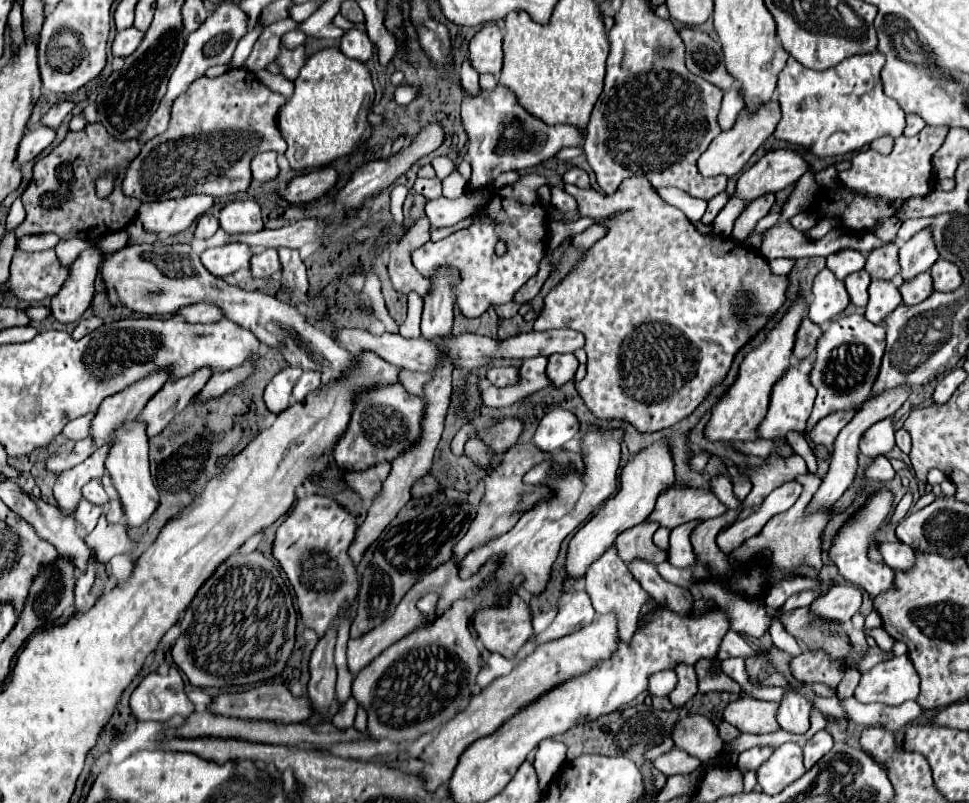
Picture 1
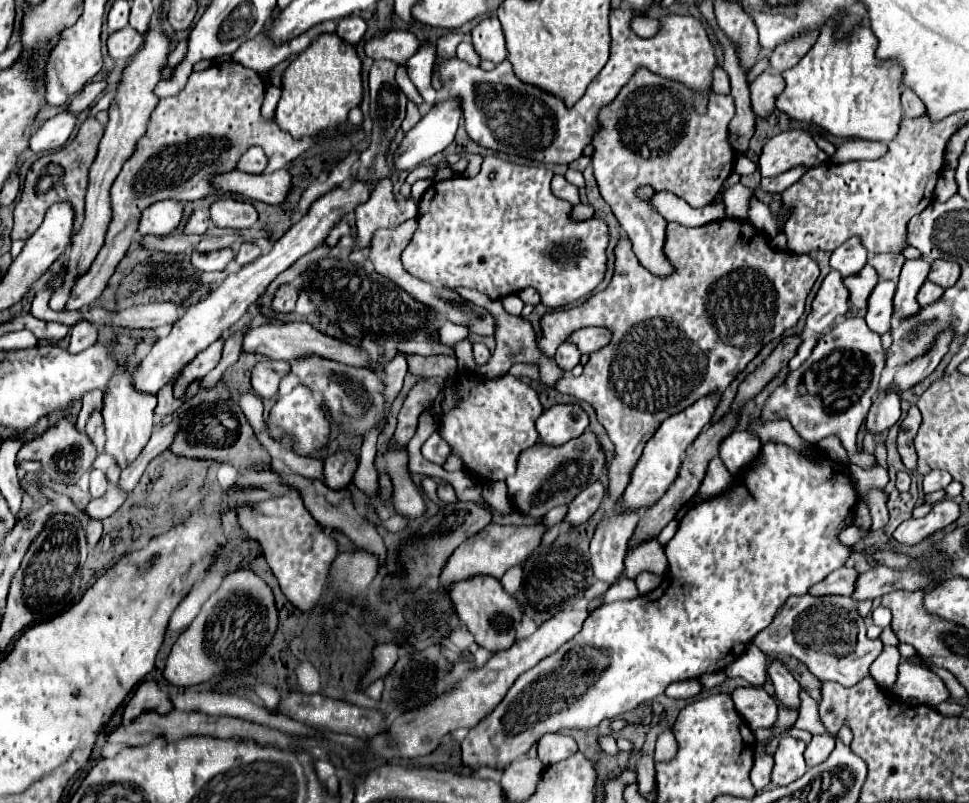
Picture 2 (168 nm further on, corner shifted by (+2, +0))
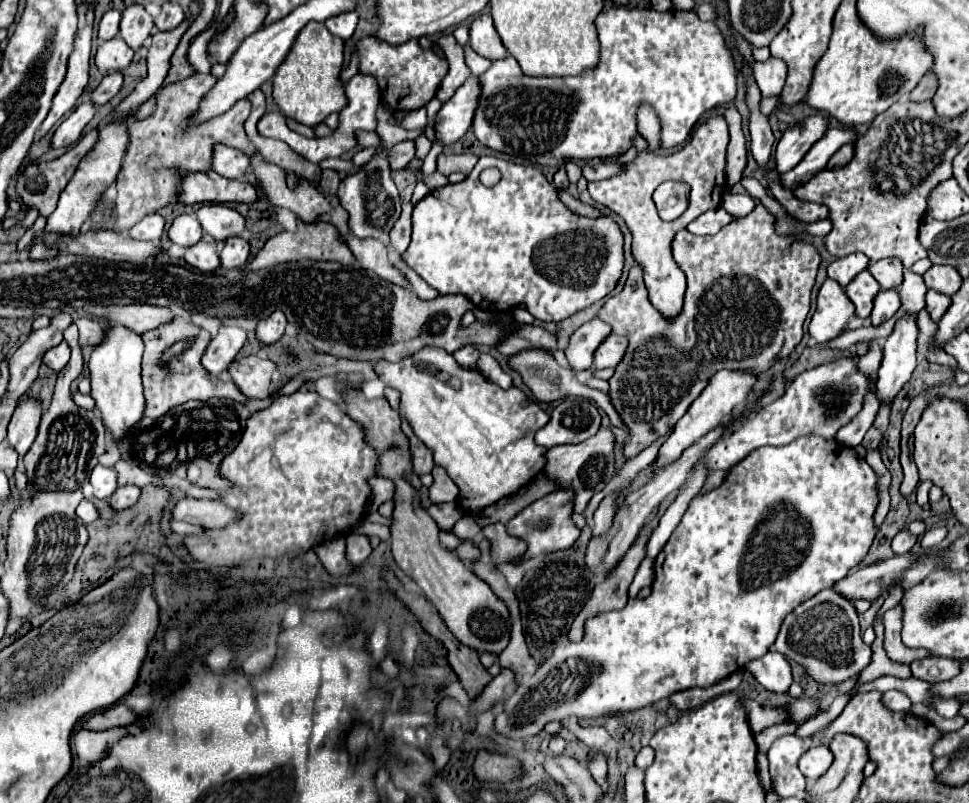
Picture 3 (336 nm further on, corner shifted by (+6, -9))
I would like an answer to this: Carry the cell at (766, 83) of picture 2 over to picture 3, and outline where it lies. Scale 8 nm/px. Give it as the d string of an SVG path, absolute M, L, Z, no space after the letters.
M769 58L767 62L755 62L753 70L755 70L755 80L761 88L761 94L765 98L781 94L785 86L785 72L787 72L787 66L783 60Z

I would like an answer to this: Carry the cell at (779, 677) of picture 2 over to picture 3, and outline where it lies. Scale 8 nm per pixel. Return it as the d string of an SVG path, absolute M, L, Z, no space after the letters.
M767 652L765 656L749 662L747 670L751 670L751 674L763 688L775 694L785 694L793 682L791 666L787 658L779 652Z

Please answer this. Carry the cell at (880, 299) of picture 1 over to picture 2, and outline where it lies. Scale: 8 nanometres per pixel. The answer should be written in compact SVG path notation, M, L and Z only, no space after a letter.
M879 281L869 297L869 307L865 321L871 331L885 335L891 329L891 311L893 311L893 295L895 295L895 281Z

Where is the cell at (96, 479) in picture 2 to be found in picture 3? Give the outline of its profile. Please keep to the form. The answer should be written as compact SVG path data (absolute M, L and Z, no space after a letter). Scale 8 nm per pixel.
M95 466L91 472L91 484L95 488L95 498L107 500L117 490L117 474L113 468Z

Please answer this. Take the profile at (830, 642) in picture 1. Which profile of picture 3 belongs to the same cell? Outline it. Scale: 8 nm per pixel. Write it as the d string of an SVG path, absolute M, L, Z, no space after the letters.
M821 590L807 602L799 604L783 620L777 640L769 650L785 654L789 660L803 666L817 684L839 684L847 678L859 676L871 662L871 646L861 638L855 606L835 590Z

